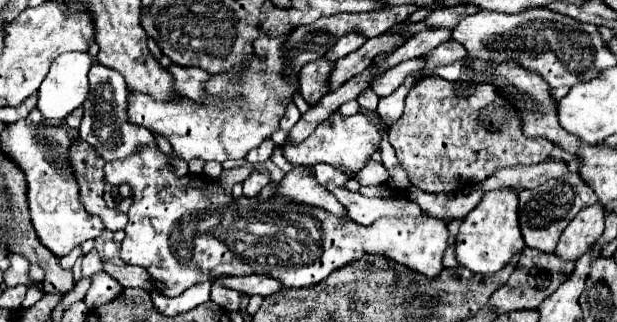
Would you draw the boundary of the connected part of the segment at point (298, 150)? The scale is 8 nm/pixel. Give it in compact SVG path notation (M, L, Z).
M339 111L331 113L329 119L325 119L323 123L319 123L319 127L307 137L307 141L303 143L285 143L283 145L283 155L291 165L317 165L317 163L327 163L333 165L339 171L353 171L357 173L365 161L369 159L369 155L373 153L373 149L379 145L381 141L381 133L379 129L363 115L351 115L351 117L343 117Z

